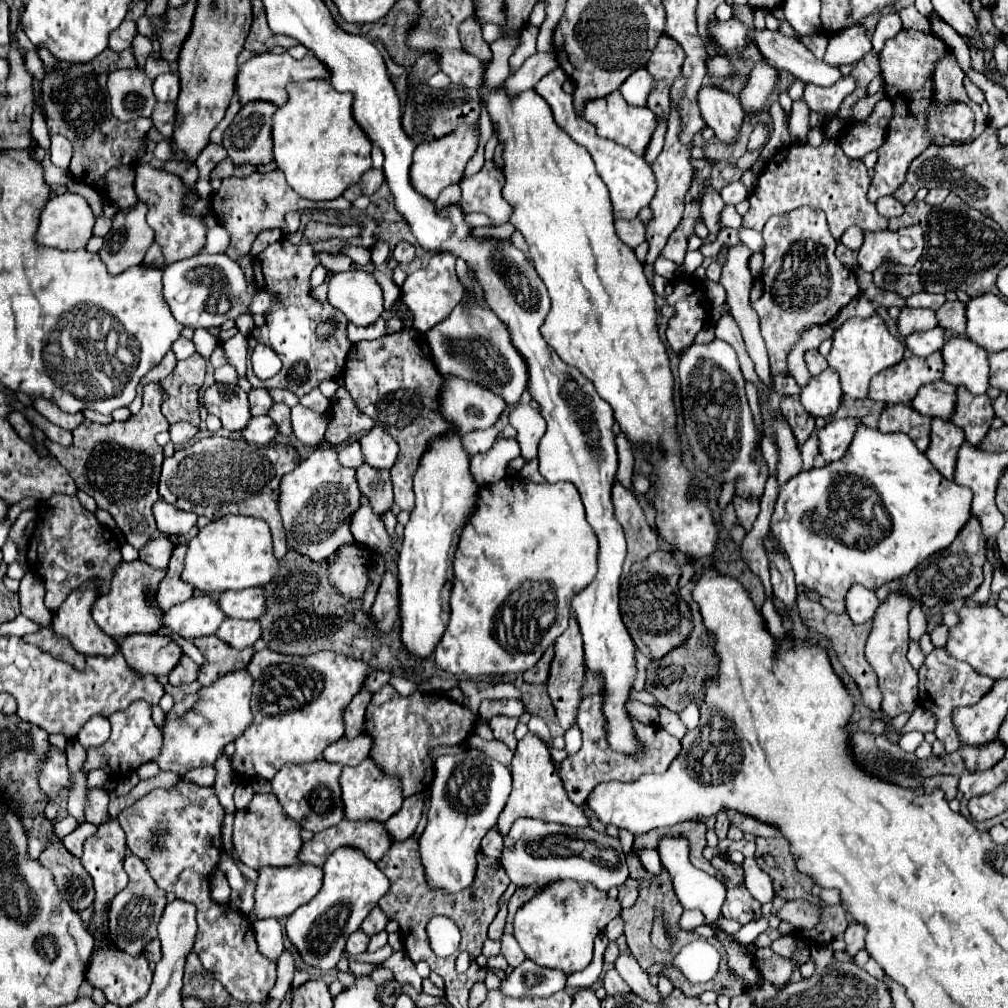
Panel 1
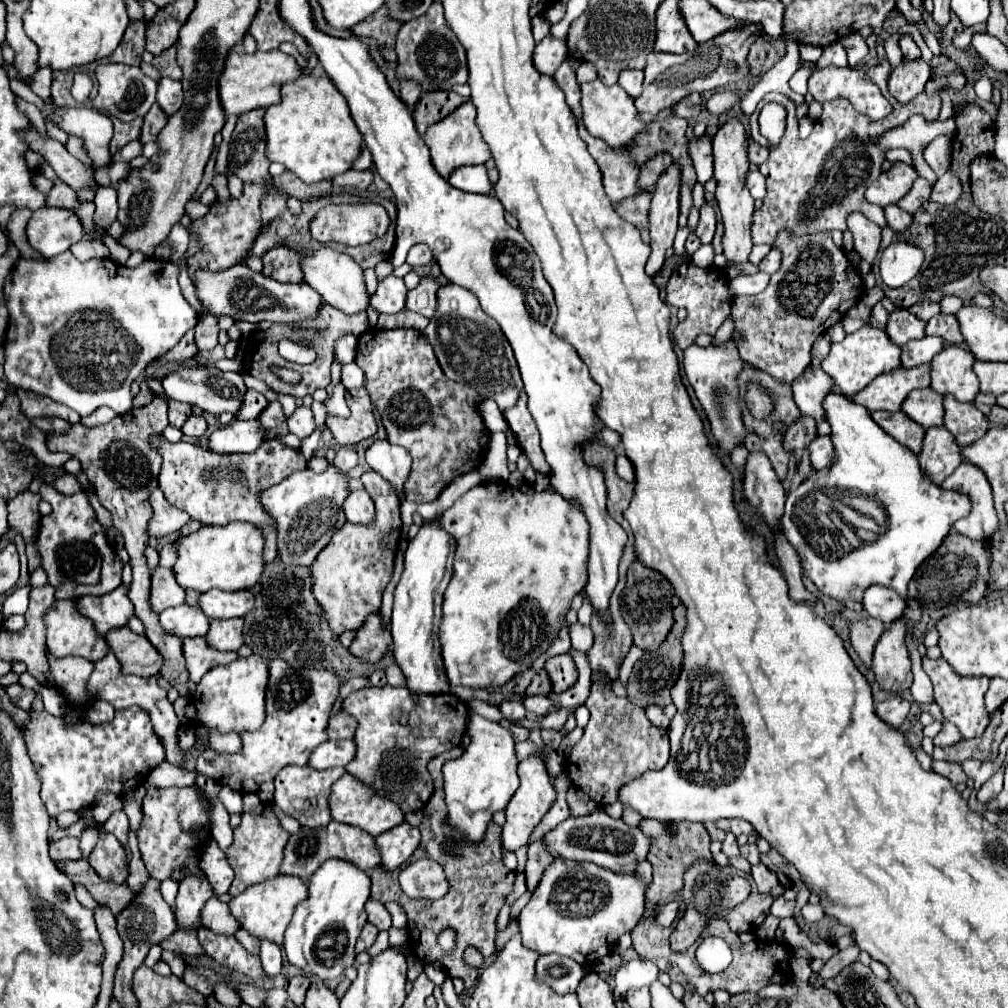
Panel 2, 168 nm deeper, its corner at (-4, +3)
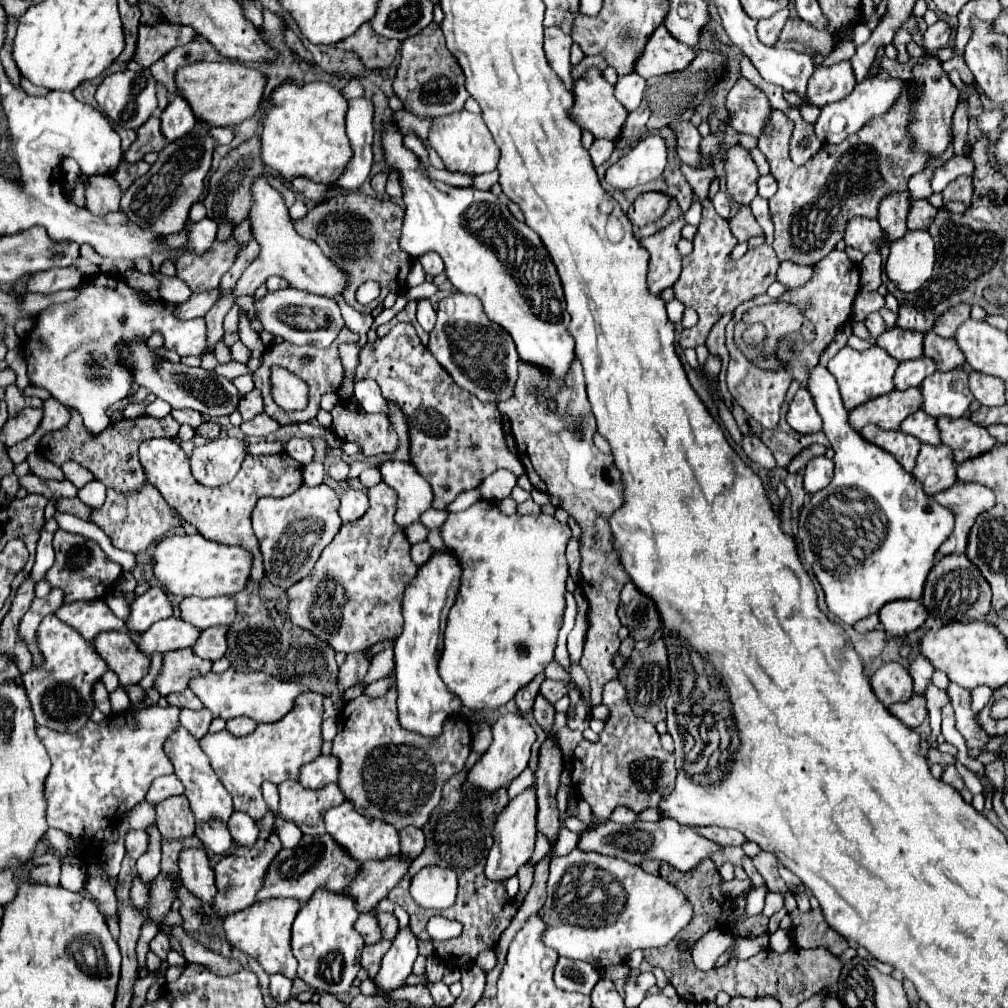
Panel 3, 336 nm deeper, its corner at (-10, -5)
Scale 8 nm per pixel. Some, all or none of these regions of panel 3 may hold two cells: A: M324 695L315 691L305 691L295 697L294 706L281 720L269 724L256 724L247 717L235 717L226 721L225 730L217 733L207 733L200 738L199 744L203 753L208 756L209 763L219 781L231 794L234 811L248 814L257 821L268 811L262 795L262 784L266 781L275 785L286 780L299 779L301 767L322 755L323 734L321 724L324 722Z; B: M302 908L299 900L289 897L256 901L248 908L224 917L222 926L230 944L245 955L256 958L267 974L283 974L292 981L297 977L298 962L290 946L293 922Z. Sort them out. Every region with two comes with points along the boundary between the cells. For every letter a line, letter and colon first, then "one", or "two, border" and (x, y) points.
A: two, border (258, 725), (242, 736), (233, 735), (226, 729)
B: one

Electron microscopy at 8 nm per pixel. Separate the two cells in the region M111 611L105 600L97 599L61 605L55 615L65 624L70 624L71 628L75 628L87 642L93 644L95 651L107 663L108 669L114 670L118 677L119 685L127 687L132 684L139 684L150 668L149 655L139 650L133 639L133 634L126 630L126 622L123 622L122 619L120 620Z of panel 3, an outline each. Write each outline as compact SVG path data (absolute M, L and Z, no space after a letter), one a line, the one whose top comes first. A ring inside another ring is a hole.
M97 599L61 605L55 615L92 643L102 632L126 630L126 622L111 611L105 600Z
M129 631L102 632L92 642L95 651L114 670L119 685L139 684L149 670L149 655L141 652Z

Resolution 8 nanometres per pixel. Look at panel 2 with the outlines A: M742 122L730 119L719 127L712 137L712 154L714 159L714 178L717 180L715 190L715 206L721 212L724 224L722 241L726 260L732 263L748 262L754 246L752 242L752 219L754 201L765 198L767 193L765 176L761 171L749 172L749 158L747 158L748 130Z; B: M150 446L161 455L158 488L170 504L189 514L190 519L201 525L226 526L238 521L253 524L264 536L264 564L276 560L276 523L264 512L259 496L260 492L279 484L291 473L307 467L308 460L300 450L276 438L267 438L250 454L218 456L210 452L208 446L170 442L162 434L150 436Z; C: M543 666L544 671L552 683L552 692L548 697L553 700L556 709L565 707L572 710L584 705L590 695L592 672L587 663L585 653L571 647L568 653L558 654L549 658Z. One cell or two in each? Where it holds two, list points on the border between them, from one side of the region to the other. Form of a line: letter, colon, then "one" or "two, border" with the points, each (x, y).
A: two, border (748, 171), (744, 179), (744, 185), (754, 200)
B: one
C: two, border (568, 652), (577, 669), (577, 679), (570, 687), (558, 693), (552, 691)

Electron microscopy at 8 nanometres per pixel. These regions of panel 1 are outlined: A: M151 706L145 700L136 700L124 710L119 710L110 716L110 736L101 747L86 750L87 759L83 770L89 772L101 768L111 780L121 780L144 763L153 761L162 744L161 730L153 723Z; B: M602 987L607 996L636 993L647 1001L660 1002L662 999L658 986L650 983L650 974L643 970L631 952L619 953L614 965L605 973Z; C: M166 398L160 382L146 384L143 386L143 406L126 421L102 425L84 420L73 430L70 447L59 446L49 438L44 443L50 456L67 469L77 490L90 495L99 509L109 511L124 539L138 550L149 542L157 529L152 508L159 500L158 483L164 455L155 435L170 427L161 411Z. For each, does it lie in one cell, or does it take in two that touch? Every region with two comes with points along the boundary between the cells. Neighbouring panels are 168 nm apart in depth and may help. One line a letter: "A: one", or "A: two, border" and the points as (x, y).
A: one
B: two, border (613, 966), (622, 978), (631, 990)
C: one

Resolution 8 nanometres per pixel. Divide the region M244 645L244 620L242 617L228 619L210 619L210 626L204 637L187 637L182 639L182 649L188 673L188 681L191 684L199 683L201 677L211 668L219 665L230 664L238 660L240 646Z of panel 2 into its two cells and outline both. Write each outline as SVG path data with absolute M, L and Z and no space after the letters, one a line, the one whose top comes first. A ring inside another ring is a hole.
M242 617L228 619L210 619L210 626L205 634L209 646L223 652L236 652L244 645L244 620Z
M187 637L182 639L182 649L191 684L199 683L201 677L211 668L230 664L238 660L238 652L223 652L209 646L205 637Z

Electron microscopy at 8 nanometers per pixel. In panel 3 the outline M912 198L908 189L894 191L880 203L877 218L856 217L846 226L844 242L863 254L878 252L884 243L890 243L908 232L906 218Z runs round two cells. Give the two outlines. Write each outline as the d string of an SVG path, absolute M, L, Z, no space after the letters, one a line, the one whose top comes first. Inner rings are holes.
M905 189L892 192L880 203L876 219L888 236L887 243L900 238L904 232L908 232L906 218L909 215L911 202L910 192Z
M856 217L846 226L844 235L846 246L852 246L865 255L878 252L887 241L888 236L877 219Z

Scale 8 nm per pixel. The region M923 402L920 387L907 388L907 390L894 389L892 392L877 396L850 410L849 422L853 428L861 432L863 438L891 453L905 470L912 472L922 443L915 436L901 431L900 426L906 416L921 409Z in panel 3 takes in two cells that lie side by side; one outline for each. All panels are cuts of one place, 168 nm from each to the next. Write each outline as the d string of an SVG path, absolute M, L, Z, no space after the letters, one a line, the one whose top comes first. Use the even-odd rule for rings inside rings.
M920 387L894 389L850 410L849 422L858 431L869 424L885 430L900 430L906 416L921 409L923 402Z
M869 424L860 430L863 438L870 440L872 444L876 444L883 448L886 452L895 456L901 466L912 472L915 468L916 458L921 449L921 441L906 434L900 430L885 430L874 424Z

